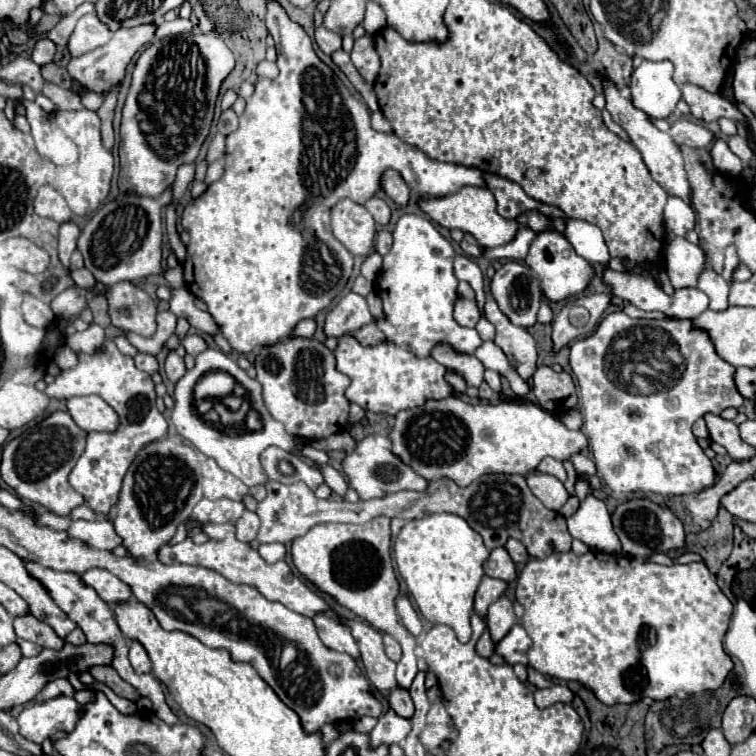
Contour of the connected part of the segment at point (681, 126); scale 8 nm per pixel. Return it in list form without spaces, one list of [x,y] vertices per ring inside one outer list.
[[[681,119],[677,121],[673,127],[671,127],[671,137],[679,143],[679,145],[687,145],[687,147],[693,147],[693,149],[703,149],[703,147],[709,147],[711,141],[715,139],[715,135],[699,125],[699,123],[693,123],[693,121],[687,121],[687,119]]]

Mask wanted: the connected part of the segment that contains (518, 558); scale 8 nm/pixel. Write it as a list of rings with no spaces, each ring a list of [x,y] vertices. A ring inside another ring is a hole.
[[[509,539],[507,545],[505,545],[505,549],[509,551],[509,555],[511,555],[511,559],[513,559],[515,563],[525,563],[525,561],[529,561],[529,553],[527,553],[525,545],[521,545],[521,541]]]

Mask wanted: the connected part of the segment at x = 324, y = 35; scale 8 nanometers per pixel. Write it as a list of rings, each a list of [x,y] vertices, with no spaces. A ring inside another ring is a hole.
[[[325,27],[315,29],[315,41],[325,55],[333,55],[337,49],[341,49],[341,37],[333,31],[327,31]]]

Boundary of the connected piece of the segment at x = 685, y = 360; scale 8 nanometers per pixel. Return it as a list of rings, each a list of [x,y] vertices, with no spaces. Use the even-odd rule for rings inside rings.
[[[609,313],[607,317],[603,317],[603,321],[597,325],[597,329],[587,335],[581,337],[577,341],[571,343],[571,353],[569,353],[569,365],[577,377],[579,383],[579,413],[583,415],[583,427],[581,431],[585,433],[585,437],[589,439],[589,455],[597,465],[597,475],[601,477],[601,489],[610,497],[621,500],[631,500],[635,497],[635,492],[642,492],[646,495],[661,494],[661,495],[685,495],[685,493],[697,493],[707,489],[709,485],[713,485],[715,481],[715,469],[713,463],[707,459],[707,455],[703,453],[703,449],[697,445],[695,435],[691,433],[691,425],[703,417],[705,413],[715,413],[719,415],[723,409],[727,407],[741,407],[741,403],[745,401],[741,397],[741,393],[735,389],[733,383],[733,373],[735,367],[729,365],[727,361],[723,361],[717,353],[715,347],[709,339],[707,333],[697,331],[691,327],[689,319],[683,321],[671,321],[671,319],[661,319],[661,321],[653,321],[653,319],[631,319],[625,313]]]

